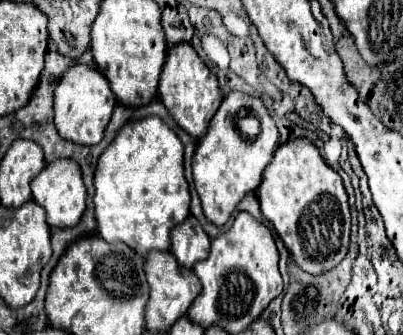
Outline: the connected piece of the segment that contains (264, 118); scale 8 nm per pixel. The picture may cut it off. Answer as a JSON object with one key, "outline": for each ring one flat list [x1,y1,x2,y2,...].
{"outline":[[230,92,214,114,208,132,202,136,192,158,194,186,202,202,204,216,222,226,246,192,254,192,262,182,262,172,278,148,278,128,264,104,256,96]]}

